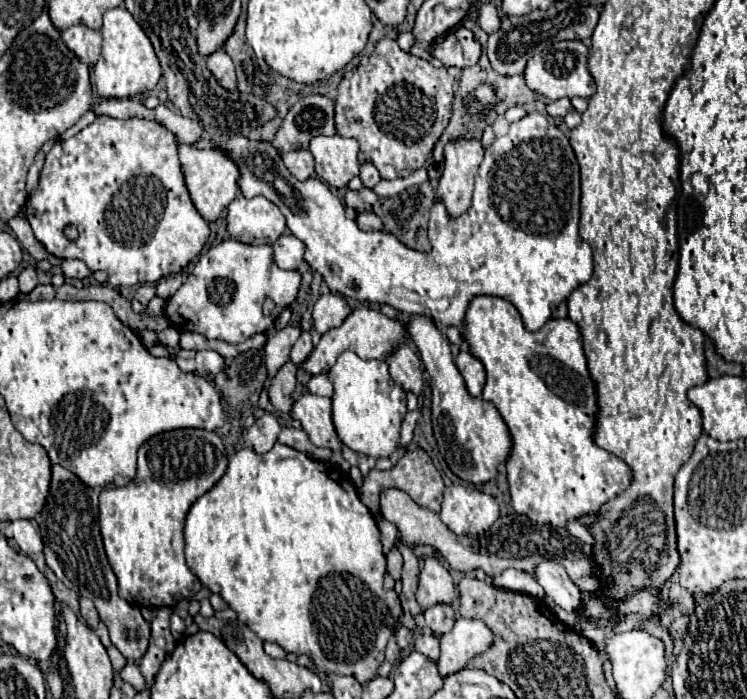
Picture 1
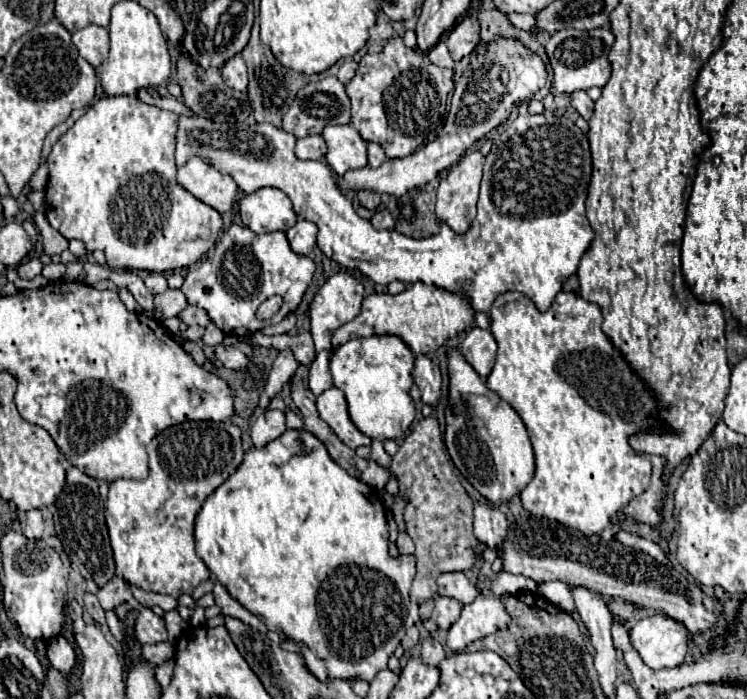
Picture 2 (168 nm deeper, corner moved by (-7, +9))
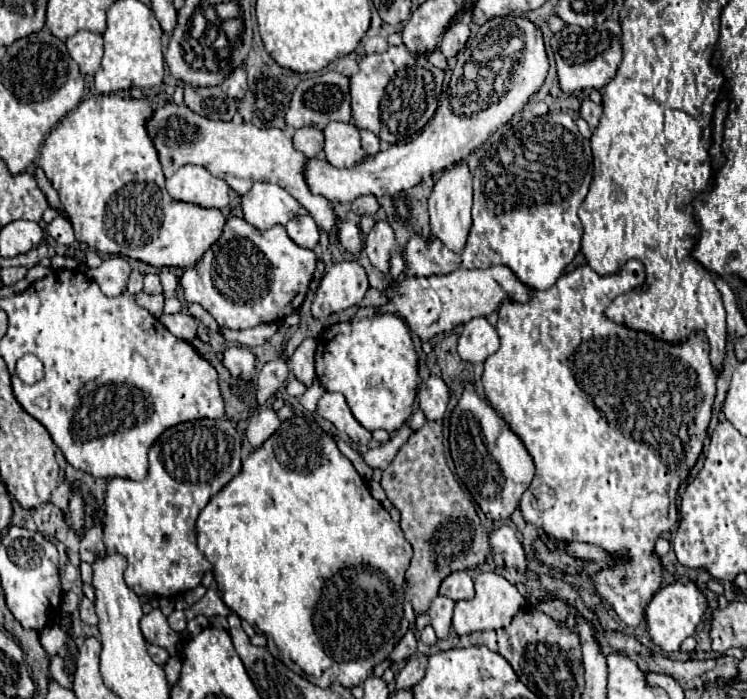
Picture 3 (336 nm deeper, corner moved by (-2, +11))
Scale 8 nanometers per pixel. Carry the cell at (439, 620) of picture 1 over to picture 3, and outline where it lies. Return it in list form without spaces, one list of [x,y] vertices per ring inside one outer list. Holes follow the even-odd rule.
[[[437,595],[427,613],[431,615],[431,625],[437,633],[439,639],[445,639],[449,635],[449,629],[451,629],[451,617],[453,617],[453,607],[455,603],[449,599],[449,597],[443,597],[443,595]]]

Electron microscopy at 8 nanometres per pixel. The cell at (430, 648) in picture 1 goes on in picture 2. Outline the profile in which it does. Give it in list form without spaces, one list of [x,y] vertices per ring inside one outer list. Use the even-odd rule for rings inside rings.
[[[428,639],[422,643],[420,647],[420,659],[424,665],[428,667],[438,667],[438,663],[446,657],[446,651],[444,647],[436,641],[436,639]]]

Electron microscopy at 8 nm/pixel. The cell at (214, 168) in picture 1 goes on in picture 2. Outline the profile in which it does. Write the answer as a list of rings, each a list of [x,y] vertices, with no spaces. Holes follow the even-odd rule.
[[[198,157],[190,159],[178,169],[178,183],[196,199],[214,207],[218,213],[230,211],[238,193],[238,185],[232,177],[220,175],[220,171],[208,167]]]

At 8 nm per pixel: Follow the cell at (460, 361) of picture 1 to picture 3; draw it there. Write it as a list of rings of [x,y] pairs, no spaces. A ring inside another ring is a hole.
[[[475,317],[463,325],[459,335],[459,355],[467,363],[483,363],[499,349],[499,337],[485,317]]]

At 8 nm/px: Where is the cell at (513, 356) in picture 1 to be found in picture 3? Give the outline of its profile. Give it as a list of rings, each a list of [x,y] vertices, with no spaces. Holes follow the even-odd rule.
[[[629,261],[617,275],[611,275],[611,277],[599,277],[587,265],[583,265],[575,271],[559,277],[559,281],[551,289],[533,291],[529,295],[527,303],[503,301],[499,305],[499,311],[497,311],[499,313],[497,333],[499,333],[499,339],[501,339],[501,347],[499,347],[497,353],[487,357],[485,373],[483,373],[483,387],[485,387],[487,401],[505,417],[505,421],[521,437],[529,455],[535,461],[537,473],[535,473],[531,485],[527,487],[527,491],[523,493],[523,497],[519,501],[519,509],[523,511],[525,521],[541,527],[553,539],[593,543],[593,545],[603,547],[607,553],[617,553],[619,549],[627,547],[629,555],[631,555],[631,563],[621,565],[621,567],[613,567],[613,569],[603,569],[601,573],[597,573],[593,577],[593,583],[597,587],[597,593],[613,605],[619,619],[625,621],[631,627],[639,625],[651,595],[661,587],[661,579],[663,579],[661,577],[661,563],[659,563],[657,555],[653,553],[653,545],[659,539],[661,531],[669,531],[671,525],[677,525],[677,503],[675,503],[677,489],[683,483],[683,479],[687,479],[687,473],[691,471],[691,467],[695,465],[695,461],[701,453],[703,437],[705,437],[705,431],[707,431],[707,425],[709,425],[709,419],[711,419],[711,407],[713,407],[713,399],[715,399],[715,381],[717,381],[717,373],[713,371],[711,361],[709,361],[709,345],[705,341],[705,335],[701,335],[701,333],[691,335],[685,343],[671,345],[671,343],[665,343],[665,341],[657,341],[647,333],[631,331],[631,329],[627,329],[619,323],[609,321],[603,315],[605,307],[617,295],[627,293],[633,287],[641,285],[643,279],[645,279],[645,271],[643,271],[643,265],[639,261]]]

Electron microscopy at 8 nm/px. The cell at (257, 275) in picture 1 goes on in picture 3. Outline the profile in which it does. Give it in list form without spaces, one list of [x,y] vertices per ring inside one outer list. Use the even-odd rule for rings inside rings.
[[[229,217],[221,237],[193,267],[183,271],[179,285],[185,301],[199,303],[219,327],[249,329],[295,311],[305,299],[315,263],[315,253],[295,245],[283,225],[259,231],[241,217]]]

